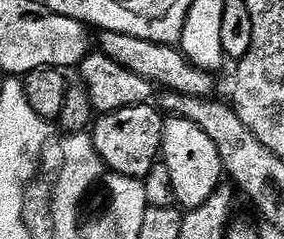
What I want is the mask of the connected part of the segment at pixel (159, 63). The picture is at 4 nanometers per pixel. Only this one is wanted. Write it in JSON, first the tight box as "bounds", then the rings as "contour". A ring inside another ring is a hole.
{"bounds":[96,30,215,98],"contour":[[[103,30],[97,35],[96,46],[101,54],[108,56],[108,60],[114,60],[116,64],[120,64],[120,68],[128,68],[128,72],[136,72],[136,76],[148,80],[163,91],[171,90],[184,96],[201,98],[211,97],[215,93],[215,75],[209,70],[196,68],[196,64],[189,62],[177,45],[165,46],[162,43],[153,43],[152,40],[128,36],[128,32]]]}

